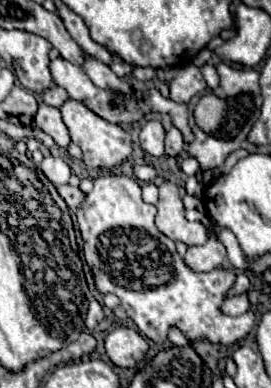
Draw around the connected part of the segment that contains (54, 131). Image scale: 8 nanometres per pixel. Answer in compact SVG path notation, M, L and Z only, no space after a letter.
M39 104L39 110L35 114L35 122L39 124L39 128L49 134L53 138L53 142L61 148L67 148L69 142L71 142L71 136L67 132L67 126L63 124L63 118L61 118L61 112L53 106L45 106L45 104Z

